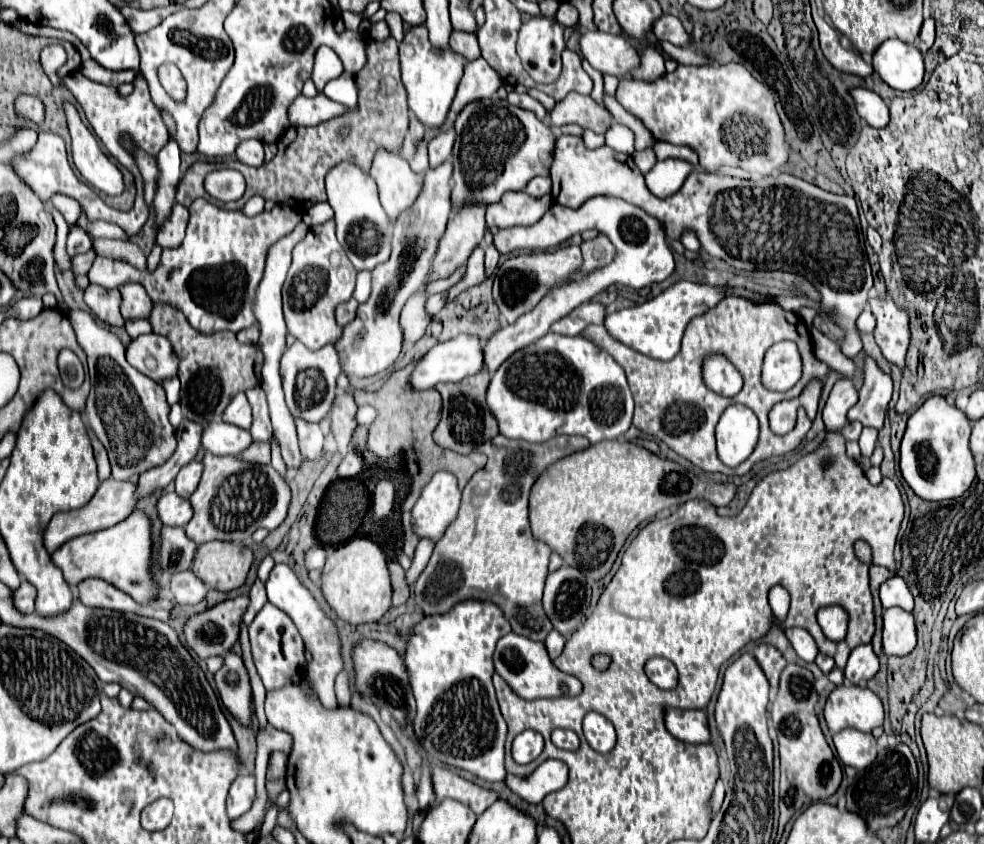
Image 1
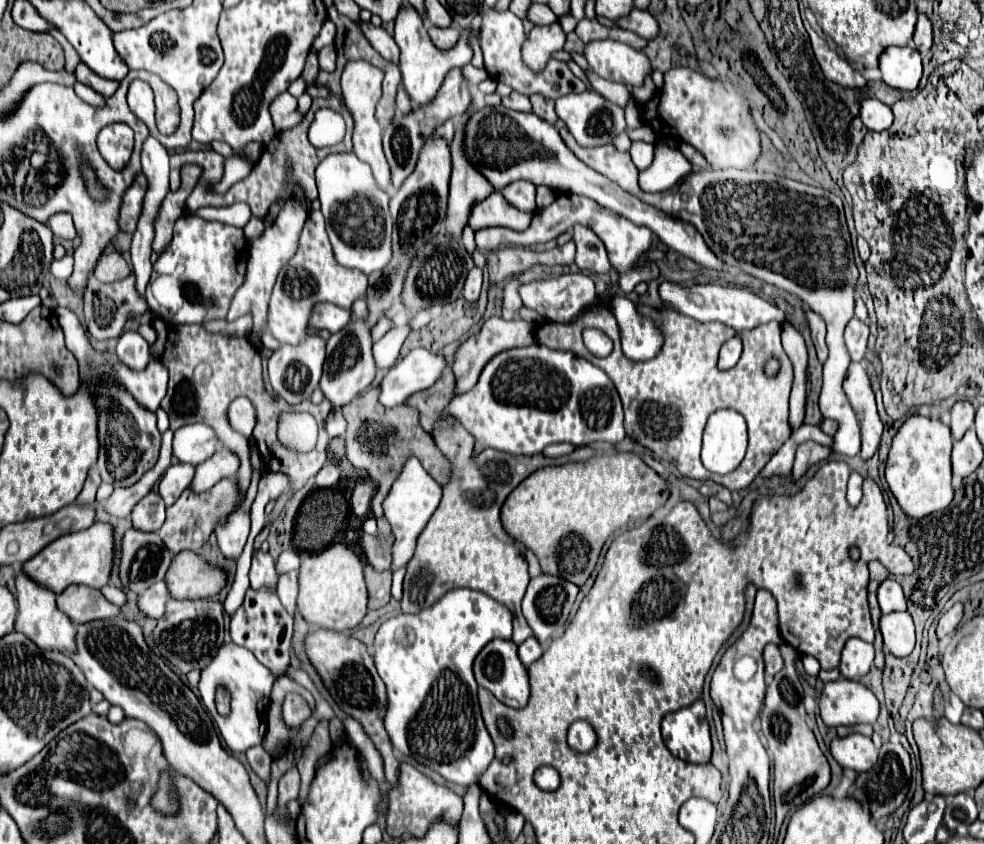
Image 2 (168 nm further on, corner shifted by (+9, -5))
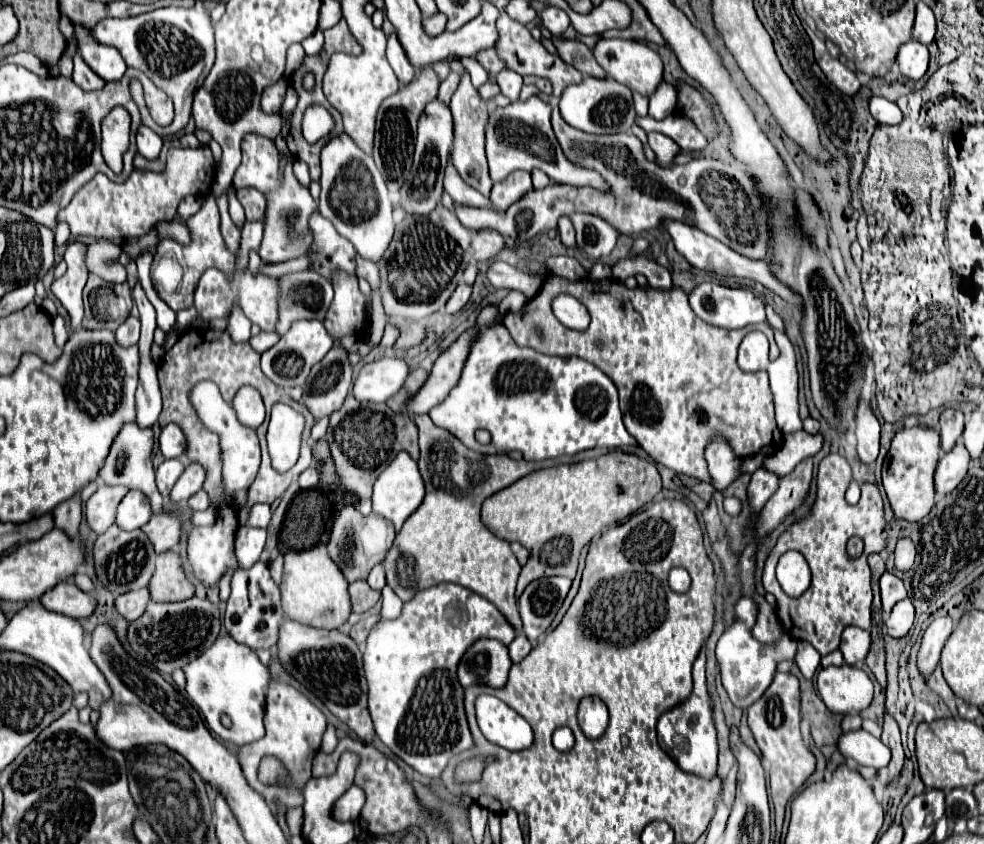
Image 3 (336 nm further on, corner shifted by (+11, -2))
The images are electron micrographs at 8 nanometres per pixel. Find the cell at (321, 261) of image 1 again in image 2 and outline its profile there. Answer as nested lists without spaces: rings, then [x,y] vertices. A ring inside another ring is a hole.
[[[309,211],[307,223],[301,233],[299,251],[281,269],[277,283],[273,287],[267,309],[267,329],[279,343],[295,345],[307,335],[307,321],[315,303],[329,301],[335,305],[353,305],[355,297],[365,295],[365,291],[367,291],[367,275],[363,275],[363,271],[343,267],[335,261],[321,211]]]

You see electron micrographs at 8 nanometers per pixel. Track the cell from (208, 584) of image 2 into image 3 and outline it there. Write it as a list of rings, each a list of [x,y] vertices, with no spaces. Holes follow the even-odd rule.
[[[173,550],[157,556],[157,570],[149,584],[153,602],[181,602],[195,596],[195,586],[187,580],[181,556]]]

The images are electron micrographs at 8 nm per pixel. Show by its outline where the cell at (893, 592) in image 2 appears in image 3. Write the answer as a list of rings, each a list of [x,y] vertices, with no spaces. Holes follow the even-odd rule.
[[[885,572],[881,576],[881,600],[883,600],[883,618],[887,618],[891,614],[891,608],[899,602],[907,598],[907,590],[901,582],[901,578],[897,578],[891,572]]]

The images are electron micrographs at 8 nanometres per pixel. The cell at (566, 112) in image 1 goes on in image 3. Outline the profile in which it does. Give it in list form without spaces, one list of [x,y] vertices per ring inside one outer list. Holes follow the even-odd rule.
[[[583,78],[581,84],[573,84],[565,88],[559,100],[559,110],[563,120],[573,126],[581,128],[587,134],[617,134],[617,132],[631,132],[635,110],[631,100],[631,90],[615,80],[597,80],[597,78]]]

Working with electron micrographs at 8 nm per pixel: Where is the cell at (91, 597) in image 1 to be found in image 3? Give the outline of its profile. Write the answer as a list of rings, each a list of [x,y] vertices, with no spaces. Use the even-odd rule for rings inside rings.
[[[73,582],[59,584],[57,588],[53,588],[53,592],[47,592],[45,596],[41,596],[41,604],[47,610],[71,616],[75,620],[83,620],[83,618],[93,616],[95,608],[97,608],[97,600],[91,594],[83,592]]]

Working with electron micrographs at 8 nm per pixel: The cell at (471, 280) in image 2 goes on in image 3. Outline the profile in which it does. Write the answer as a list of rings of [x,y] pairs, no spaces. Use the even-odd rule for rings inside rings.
[[[461,282],[461,284],[457,286],[457,290],[453,292],[453,296],[449,298],[449,302],[447,302],[447,312],[449,312],[449,314],[459,312],[459,310],[469,302],[471,292],[473,292],[473,286],[467,284],[467,282]]]

